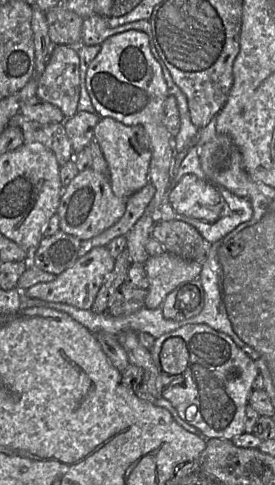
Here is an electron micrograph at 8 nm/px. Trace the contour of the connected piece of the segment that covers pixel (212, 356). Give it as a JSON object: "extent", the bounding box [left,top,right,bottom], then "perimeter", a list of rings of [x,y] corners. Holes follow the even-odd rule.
{"extent":[150,324,259,440],"perimeter":[[[187,324],[156,338],[150,353],[159,374],[160,394],[172,404],[182,420],[198,429],[206,439],[232,440],[245,432],[245,409],[253,390],[253,383],[259,376],[259,370],[252,359],[235,344],[230,336],[205,324]],[[173,336],[182,338],[189,352],[188,367],[179,375],[165,373],[159,359],[164,341]]]}

